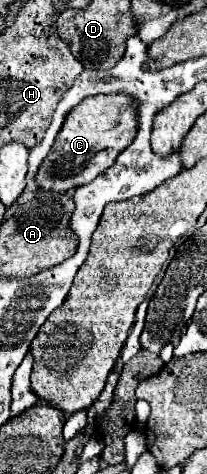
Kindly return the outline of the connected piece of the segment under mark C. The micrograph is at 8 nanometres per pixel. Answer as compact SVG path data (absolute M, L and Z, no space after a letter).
M111 94L111 96L93 96L77 104L63 122L55 144L49 156L39 166L35 182L41 190L53 194L71 192L87 182L91 182L103 168L109 168L115 162L115 156L131 144L135 138L135 104L127 100L127 96Z

